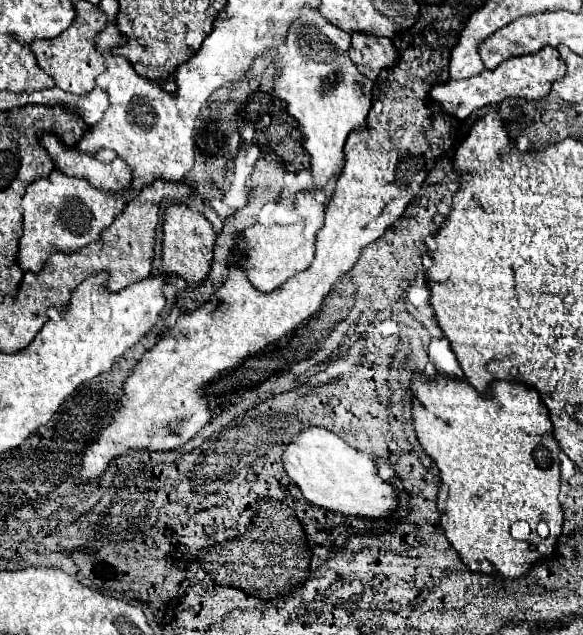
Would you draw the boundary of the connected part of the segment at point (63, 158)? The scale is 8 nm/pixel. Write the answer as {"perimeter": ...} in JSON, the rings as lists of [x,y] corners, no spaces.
{"perimeter":[[[44,135],[42,145],[54,157],[56,167],[70,177],[88,179],[94,187],[102,191],[120,191],[130,187],[132,171],[118,157],[112,163],[100,163],[94,157],[88,157],[74,149],[64,147],[56,135]]]}

